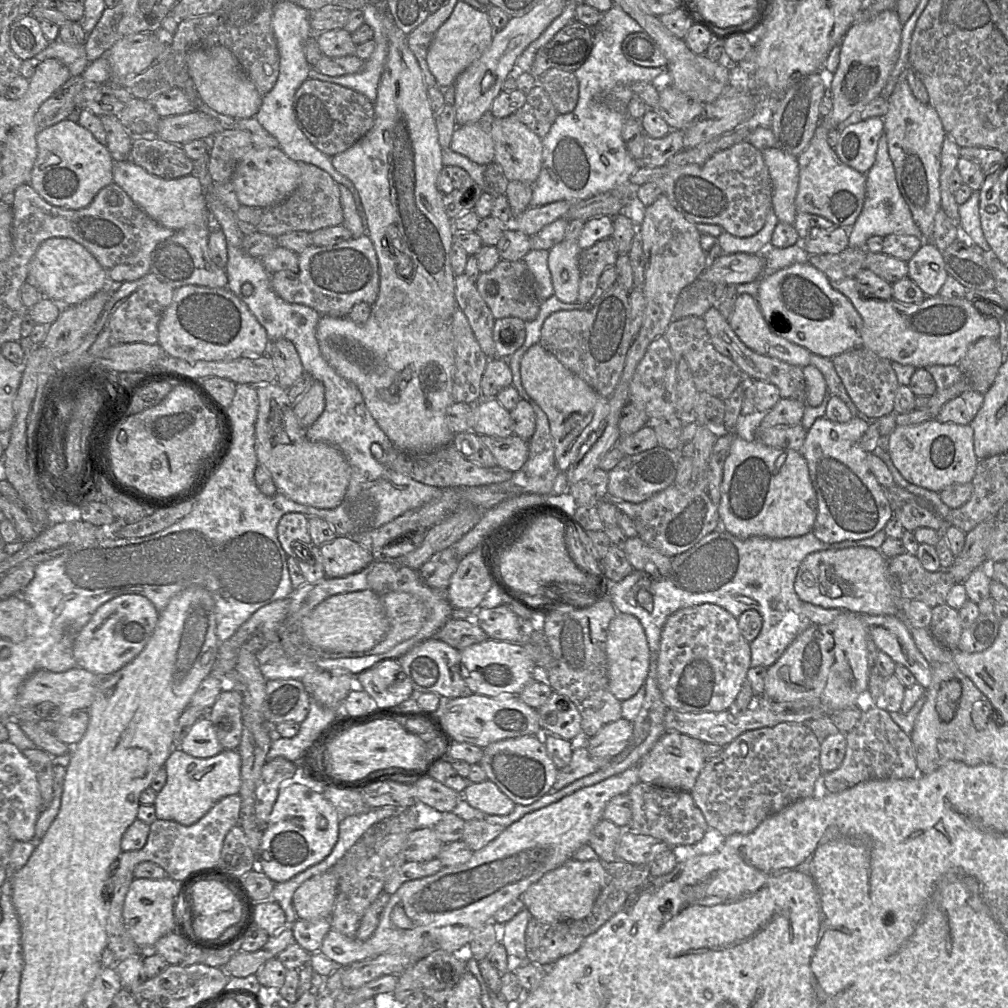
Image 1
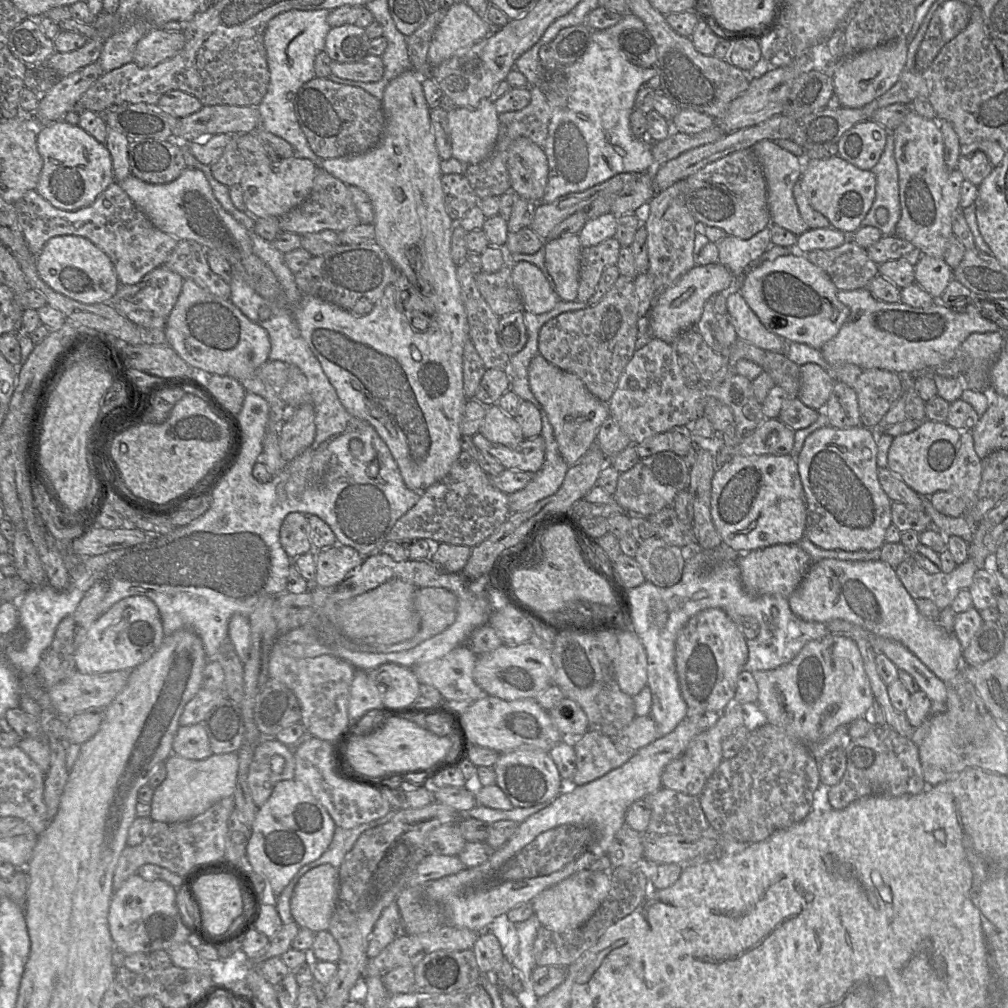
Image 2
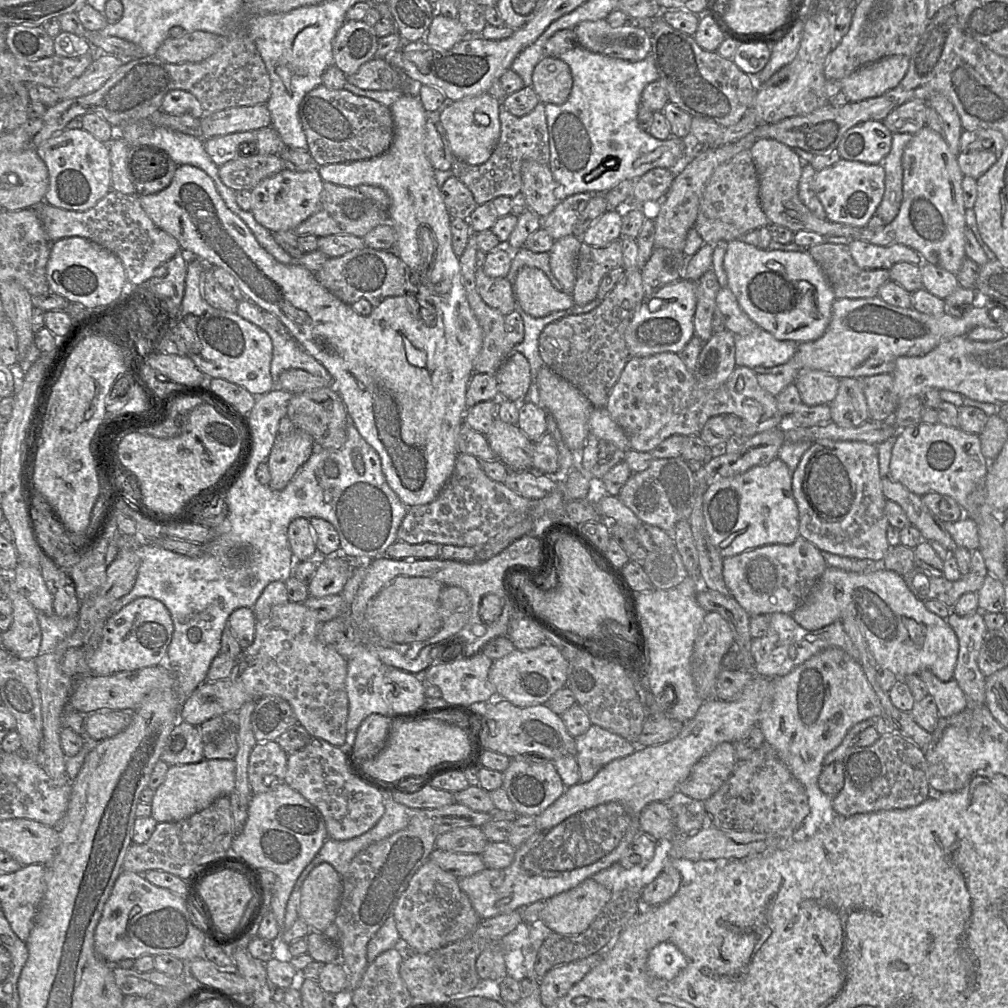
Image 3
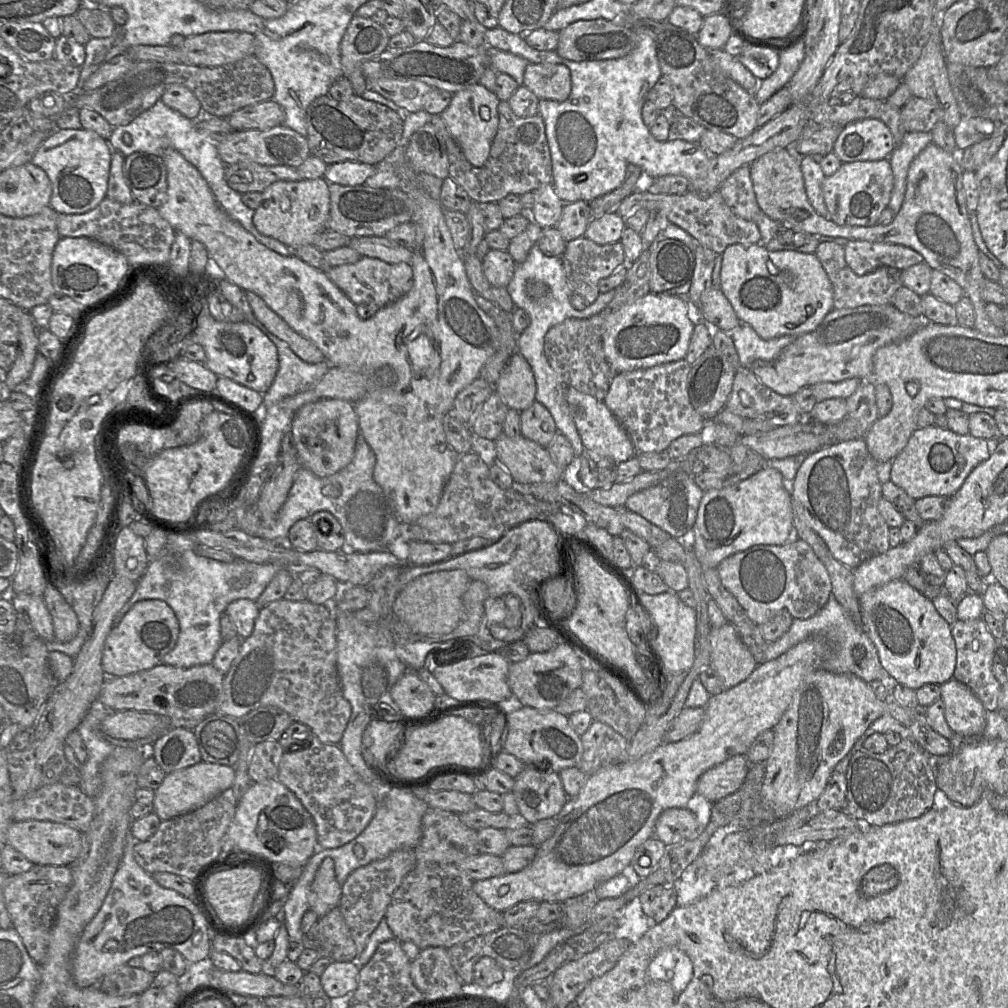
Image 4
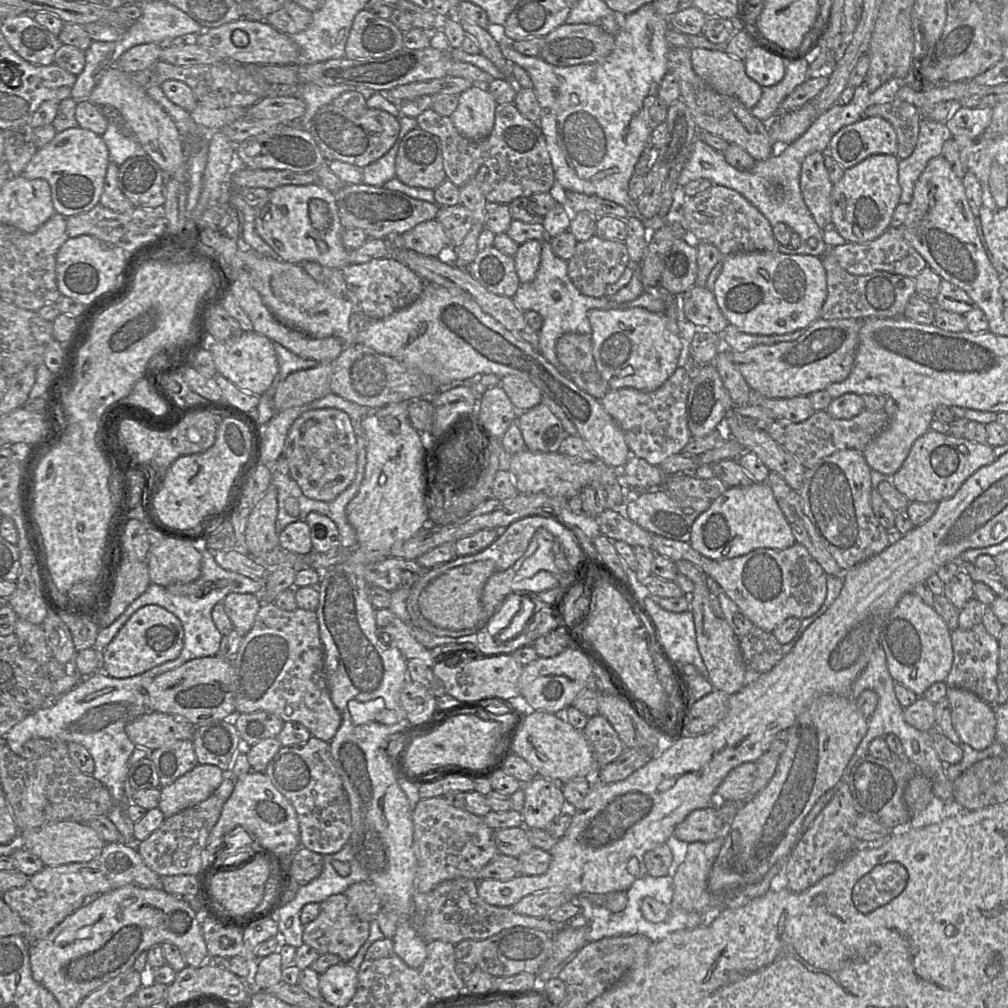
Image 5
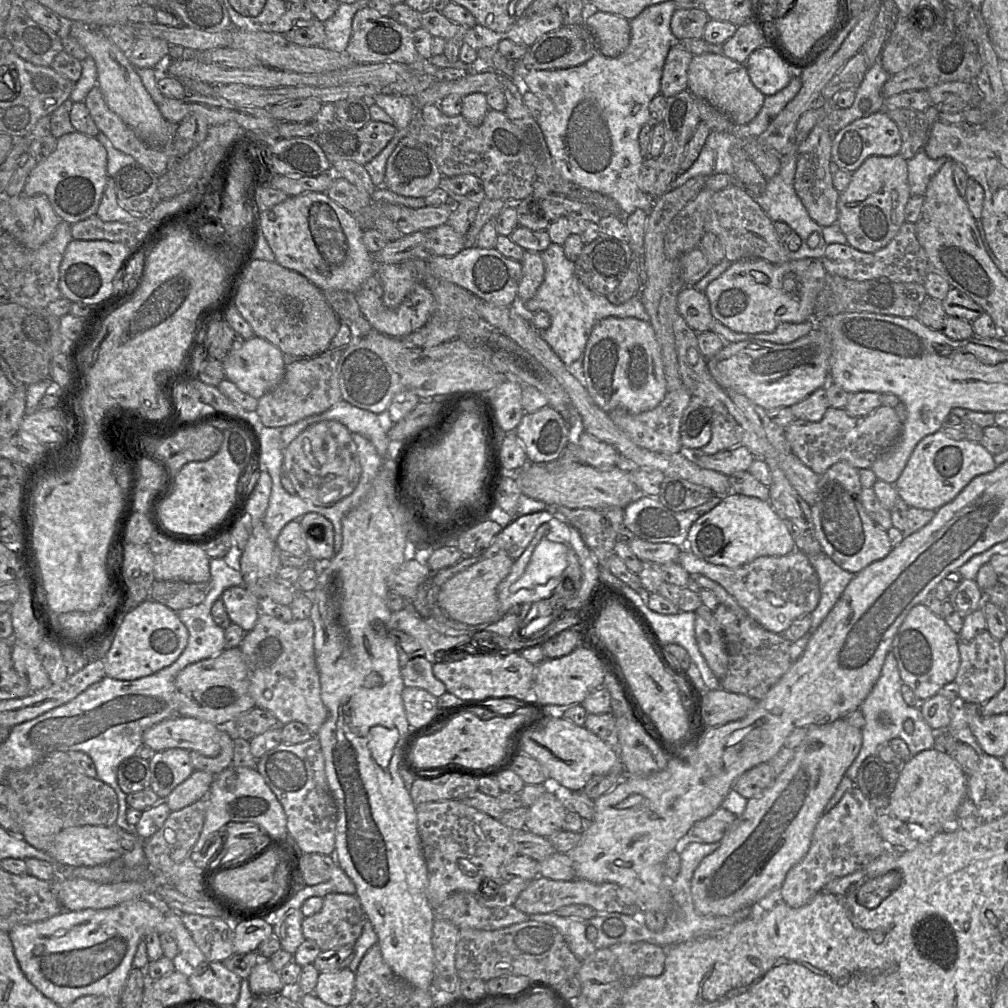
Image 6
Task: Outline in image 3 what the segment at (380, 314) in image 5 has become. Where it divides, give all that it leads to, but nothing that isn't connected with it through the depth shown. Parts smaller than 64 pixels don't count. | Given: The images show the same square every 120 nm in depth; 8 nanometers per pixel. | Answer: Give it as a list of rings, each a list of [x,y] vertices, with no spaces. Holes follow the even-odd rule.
[[[369,247],[329,258],[314,275],[324,288],[349,305],[360,299],[366,299],[374,308],[387,297],[414,293],[417,290],[416,281],[413,285],[411,270],[393,251]]]

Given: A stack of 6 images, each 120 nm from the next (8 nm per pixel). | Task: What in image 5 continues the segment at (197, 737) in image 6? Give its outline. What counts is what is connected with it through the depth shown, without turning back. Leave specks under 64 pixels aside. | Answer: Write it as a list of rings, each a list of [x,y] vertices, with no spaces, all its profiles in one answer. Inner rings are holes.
[[[148,712],[125,728],[136,747],[155,750],[178,740],[193,740],[195,726],[184,717],[162,712]]]

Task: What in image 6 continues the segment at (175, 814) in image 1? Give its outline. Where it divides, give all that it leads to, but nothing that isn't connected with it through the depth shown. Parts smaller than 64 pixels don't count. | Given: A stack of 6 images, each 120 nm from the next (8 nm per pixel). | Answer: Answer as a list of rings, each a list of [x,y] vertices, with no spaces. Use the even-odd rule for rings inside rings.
[[[195,770],[185,781],[179,784],[165,799],[171,812],[181,810],[207,796],[214,775]]]

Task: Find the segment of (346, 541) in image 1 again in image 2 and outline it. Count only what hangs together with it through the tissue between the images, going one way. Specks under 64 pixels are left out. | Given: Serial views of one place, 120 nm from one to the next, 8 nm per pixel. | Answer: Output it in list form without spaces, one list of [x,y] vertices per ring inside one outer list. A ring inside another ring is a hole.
[[[336,544],[327,549],[317,550],[316,559],[314,585],[325,588],[343,582],[361,565],[364,557],[352,547]]]

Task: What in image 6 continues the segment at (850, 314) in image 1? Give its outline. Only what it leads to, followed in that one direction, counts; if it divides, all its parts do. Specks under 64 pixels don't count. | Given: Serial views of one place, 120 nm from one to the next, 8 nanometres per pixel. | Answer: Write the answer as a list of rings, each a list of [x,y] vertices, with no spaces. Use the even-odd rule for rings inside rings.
[[[806,258],[773,264],[763,259],[746,259],[730,267],[706,288],[715,321],[738,333],[772,333],[781,323],[813,321],[819,293],[828,284],[828,273],[820,259]]]

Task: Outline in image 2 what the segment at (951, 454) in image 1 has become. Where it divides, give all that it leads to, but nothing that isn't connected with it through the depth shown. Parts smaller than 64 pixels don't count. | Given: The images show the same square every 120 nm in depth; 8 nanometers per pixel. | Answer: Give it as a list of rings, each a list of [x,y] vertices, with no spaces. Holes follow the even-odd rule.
[[[925,419],[915,430],[893,438],[888,451],[888,469],[921,497],[930,497],[939,491],[951,492],[963,500],[966,513],[976,504],[982,465],[974,450],[971,431]]]

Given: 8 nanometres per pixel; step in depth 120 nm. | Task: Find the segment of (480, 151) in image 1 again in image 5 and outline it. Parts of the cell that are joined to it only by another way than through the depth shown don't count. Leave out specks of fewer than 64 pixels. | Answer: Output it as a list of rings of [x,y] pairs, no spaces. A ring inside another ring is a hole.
[[[474,84],[458,95],[458,106],[449,118],[462,136],[479,140],[492,132],[497,105],[488,88]]]

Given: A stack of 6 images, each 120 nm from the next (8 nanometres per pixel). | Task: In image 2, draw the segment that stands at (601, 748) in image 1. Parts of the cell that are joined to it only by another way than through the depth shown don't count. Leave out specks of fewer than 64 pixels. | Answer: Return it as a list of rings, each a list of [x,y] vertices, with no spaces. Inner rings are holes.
[[[650,715],[636,716],[618,734],[611,737],[619,751],[637,751],[658,738],[655,721]]]

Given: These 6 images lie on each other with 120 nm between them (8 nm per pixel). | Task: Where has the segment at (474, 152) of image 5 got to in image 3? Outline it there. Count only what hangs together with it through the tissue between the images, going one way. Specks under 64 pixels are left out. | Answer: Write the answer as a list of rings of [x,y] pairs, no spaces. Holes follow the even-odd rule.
[[[539,102],[527,115],[517,117],[500,103],[501,125],[499,141],[489,159],[481,165],[470,165],[457,158],[451,166],[453,176],[458,178],[473,194],[477,205],[490,203],[499,196],[513,198],[521,191],[521,167],[524,161],[534,160],[549,165],[550,149],[545,104]]]

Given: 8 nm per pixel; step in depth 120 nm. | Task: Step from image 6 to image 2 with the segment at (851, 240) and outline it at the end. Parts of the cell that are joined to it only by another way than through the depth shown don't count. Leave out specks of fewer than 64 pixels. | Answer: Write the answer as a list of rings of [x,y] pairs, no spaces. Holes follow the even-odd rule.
[[[840,156],[805,160],[800,184],[810,205],[829,220],[832,228],[846,235],[852,235],[861,227],[876,195],[874,173],[861,170]]]

